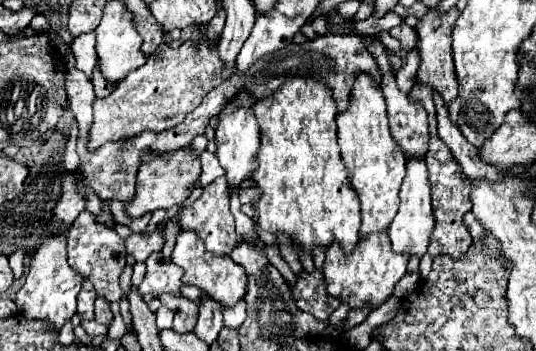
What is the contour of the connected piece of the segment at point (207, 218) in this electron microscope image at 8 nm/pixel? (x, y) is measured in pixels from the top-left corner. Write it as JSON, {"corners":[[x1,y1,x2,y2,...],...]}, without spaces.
{"corners":[[225,176,213,180,209,186,205,186,201,198,181,210,179,226,193,230,201,240,205,240,207,250,213,254,229,254,233,250,233,242,237,236,235,236,235,220,233,220,233,214,229,212,229,196,227,196]]}

